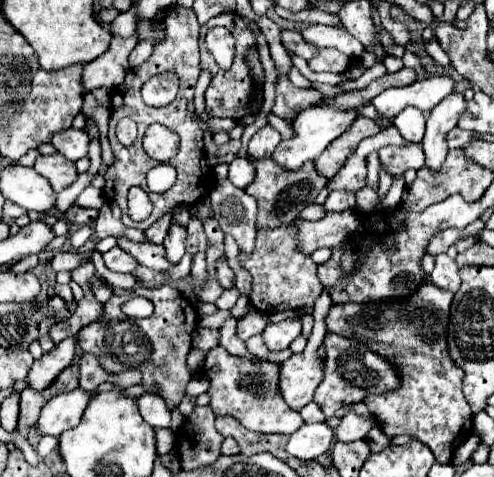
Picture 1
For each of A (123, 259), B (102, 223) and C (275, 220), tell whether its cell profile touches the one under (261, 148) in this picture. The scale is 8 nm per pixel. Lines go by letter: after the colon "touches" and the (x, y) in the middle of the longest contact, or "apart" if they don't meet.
A: apart
B: apart
C: touches (262, 157)

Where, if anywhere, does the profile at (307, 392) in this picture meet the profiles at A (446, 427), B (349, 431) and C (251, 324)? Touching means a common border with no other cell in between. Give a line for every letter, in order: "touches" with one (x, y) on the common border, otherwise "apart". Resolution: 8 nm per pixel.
A: touches (326, 325)
B: apart
C: apart

